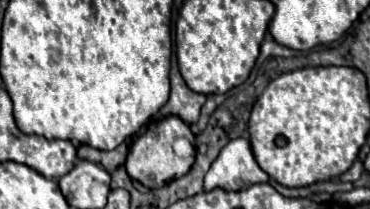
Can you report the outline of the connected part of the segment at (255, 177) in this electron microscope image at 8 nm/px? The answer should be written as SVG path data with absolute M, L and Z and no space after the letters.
M232 139L228 141L216 161L210 165L206 177L204 177L204 189L216 189L222 187L226 191L238 191L246 185L254 183L266 183L268 175L260 169L256 163L250 141L248 139Z

